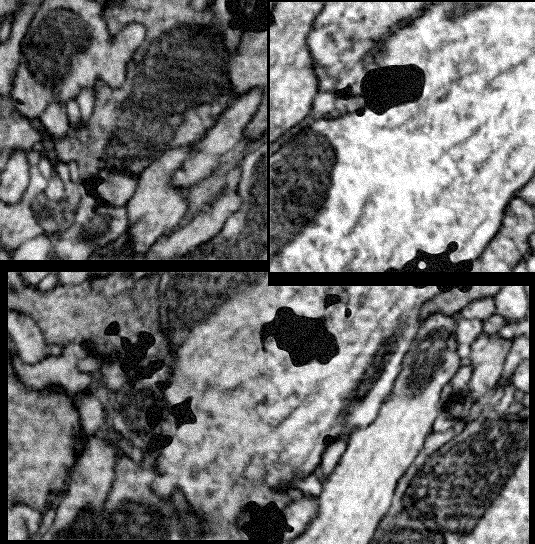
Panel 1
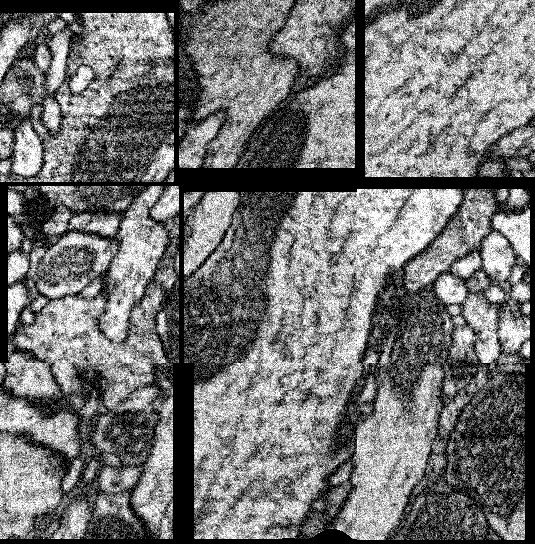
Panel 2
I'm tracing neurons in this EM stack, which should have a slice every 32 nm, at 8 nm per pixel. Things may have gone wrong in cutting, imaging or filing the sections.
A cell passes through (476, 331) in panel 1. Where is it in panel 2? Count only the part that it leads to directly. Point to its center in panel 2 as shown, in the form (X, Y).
(452, 290)

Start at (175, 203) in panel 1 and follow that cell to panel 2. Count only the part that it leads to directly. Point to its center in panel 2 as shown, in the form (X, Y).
(142, 243)

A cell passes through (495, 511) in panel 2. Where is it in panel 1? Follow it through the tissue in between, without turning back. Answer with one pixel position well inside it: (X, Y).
(482, 488)

